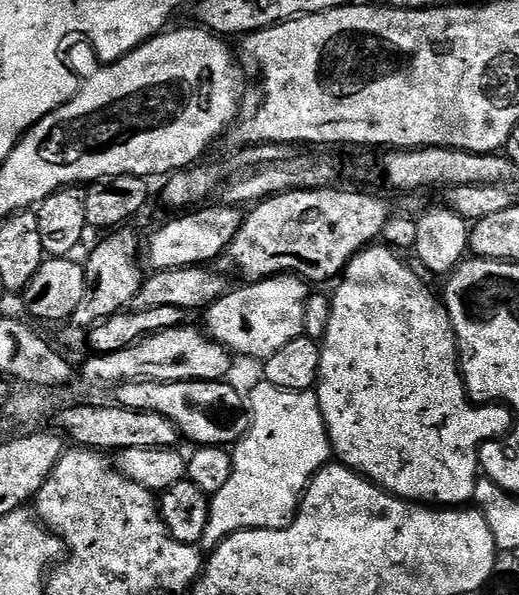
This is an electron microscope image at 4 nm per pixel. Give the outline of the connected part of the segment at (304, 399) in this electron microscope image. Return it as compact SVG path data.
M263 380L257 382L246 394L252 422L231 451L230 480L210 498L210 520L199 543L208 552L240 530L283 530L291 524L308 483L333 457L315 389L283 390Z

